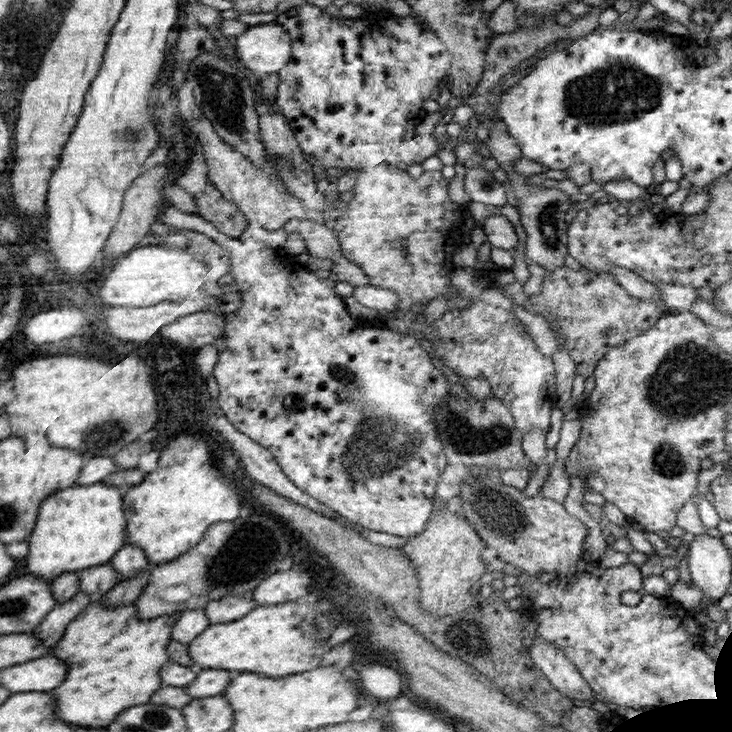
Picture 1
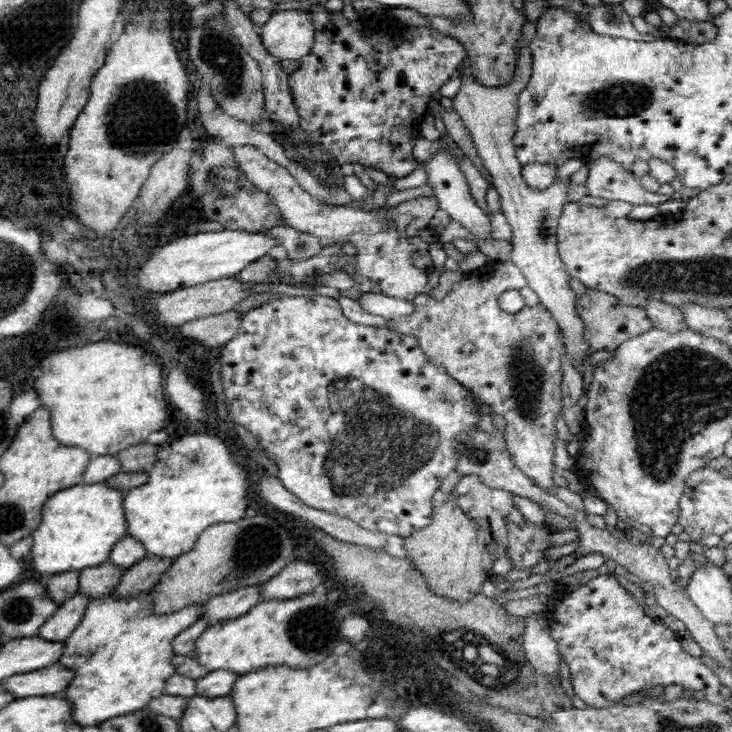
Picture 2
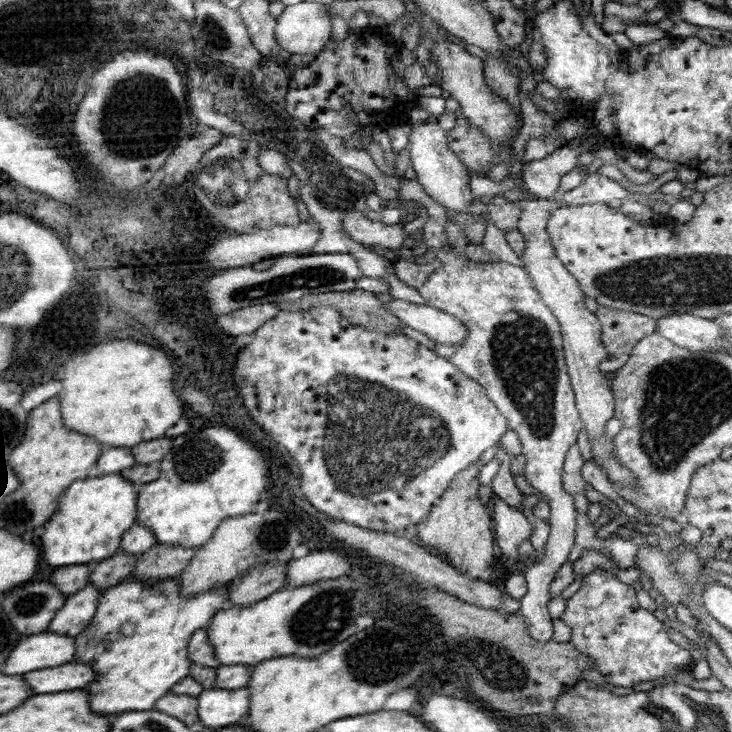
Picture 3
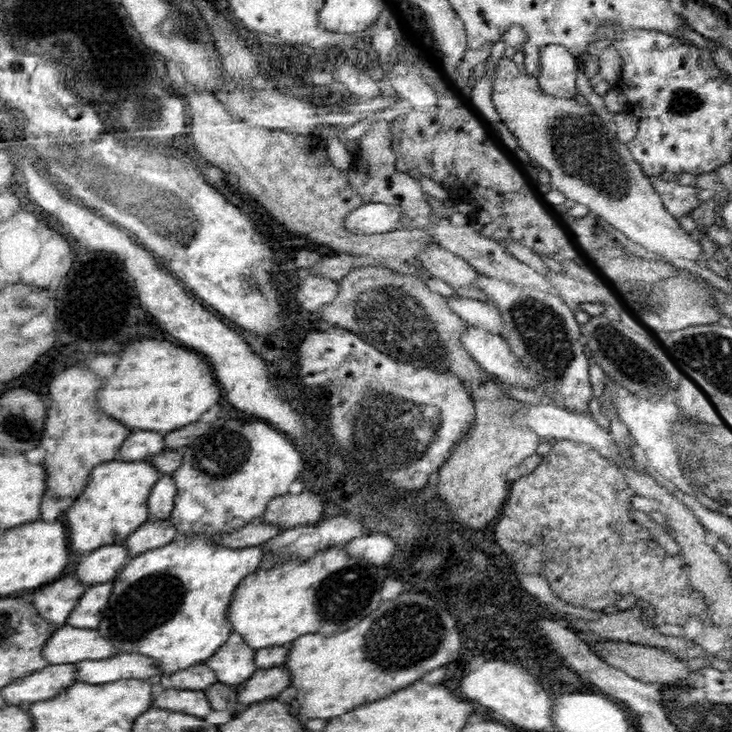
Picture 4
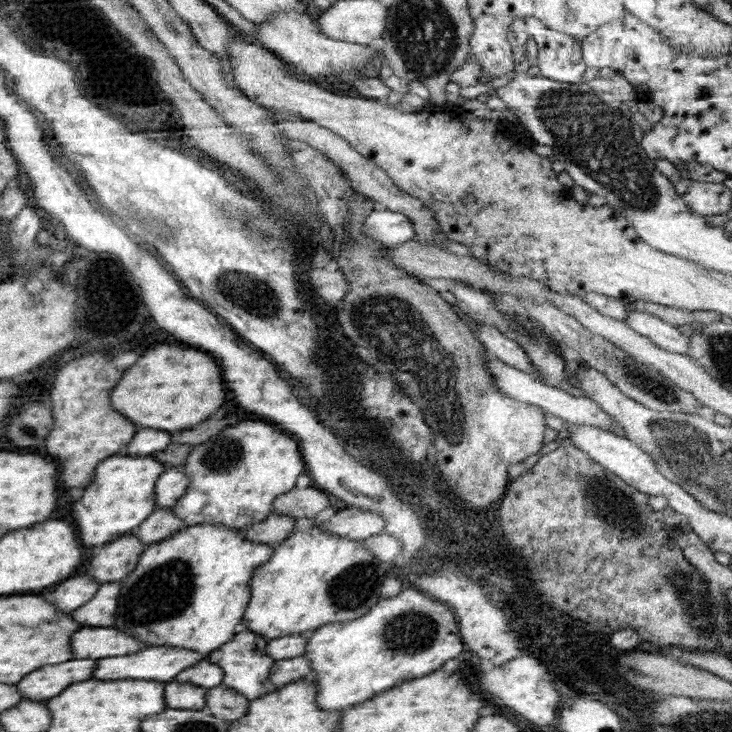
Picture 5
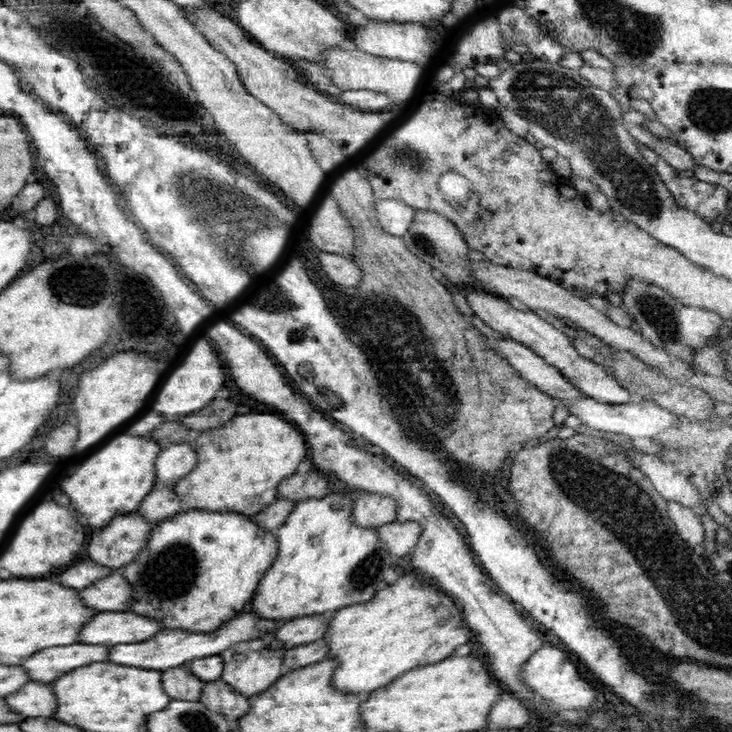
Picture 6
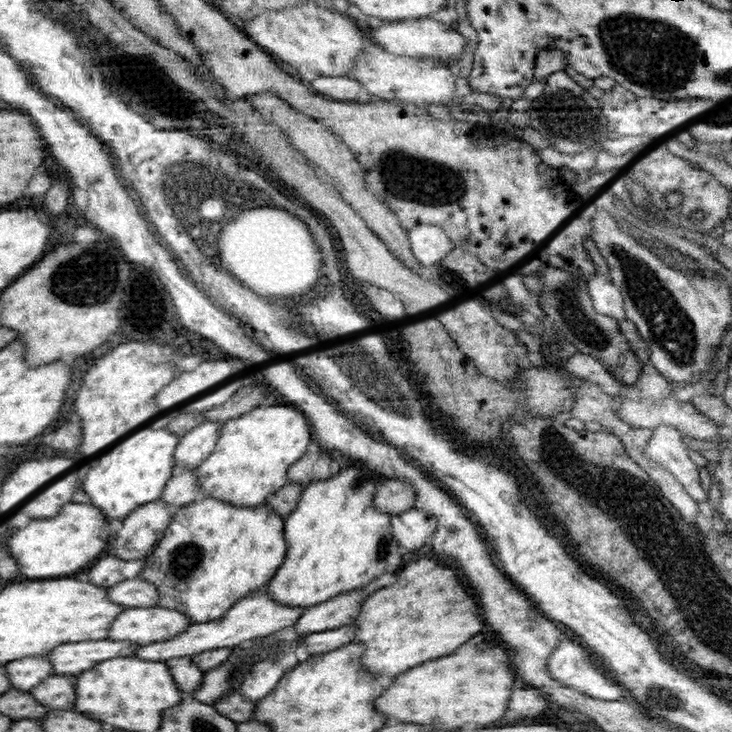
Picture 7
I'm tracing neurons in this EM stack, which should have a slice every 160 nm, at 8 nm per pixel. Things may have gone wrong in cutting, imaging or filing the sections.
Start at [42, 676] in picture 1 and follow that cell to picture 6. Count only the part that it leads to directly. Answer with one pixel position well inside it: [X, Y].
[173, 647]

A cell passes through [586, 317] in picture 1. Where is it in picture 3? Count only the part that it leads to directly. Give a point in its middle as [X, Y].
[620, 330]

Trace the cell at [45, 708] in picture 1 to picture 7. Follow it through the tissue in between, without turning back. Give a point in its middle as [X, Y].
[129, 694]

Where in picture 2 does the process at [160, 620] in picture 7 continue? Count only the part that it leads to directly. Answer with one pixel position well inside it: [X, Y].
[24, 655]

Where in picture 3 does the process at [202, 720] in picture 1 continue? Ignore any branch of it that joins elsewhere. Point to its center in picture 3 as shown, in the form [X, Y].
[218, 708]

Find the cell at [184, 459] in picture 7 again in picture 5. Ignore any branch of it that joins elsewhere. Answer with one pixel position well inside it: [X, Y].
[174, 483]

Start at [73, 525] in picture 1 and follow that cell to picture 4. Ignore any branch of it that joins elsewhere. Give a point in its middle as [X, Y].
[117, 504]

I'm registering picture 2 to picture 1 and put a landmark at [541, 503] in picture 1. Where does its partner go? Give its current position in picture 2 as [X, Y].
[531, 511]

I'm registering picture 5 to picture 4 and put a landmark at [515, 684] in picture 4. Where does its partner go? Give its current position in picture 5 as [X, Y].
[509, 689]

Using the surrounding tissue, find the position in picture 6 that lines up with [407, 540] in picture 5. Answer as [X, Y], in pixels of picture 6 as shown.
[403, 536]

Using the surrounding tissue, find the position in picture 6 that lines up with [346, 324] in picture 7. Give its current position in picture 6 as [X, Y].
[324, 296]

